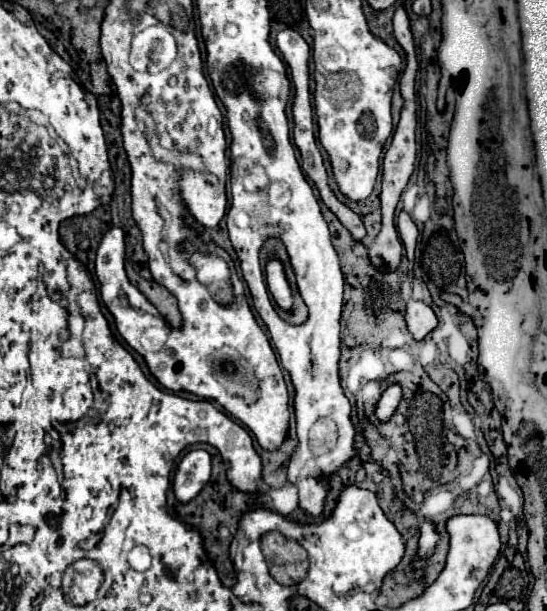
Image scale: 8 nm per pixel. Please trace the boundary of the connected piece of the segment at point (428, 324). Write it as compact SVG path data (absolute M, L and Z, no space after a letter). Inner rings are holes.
M409 300L407 308L405 308L405 322L407 322L407 328L413 334L413 338L423 340L437 326L437 316L425 302Z

